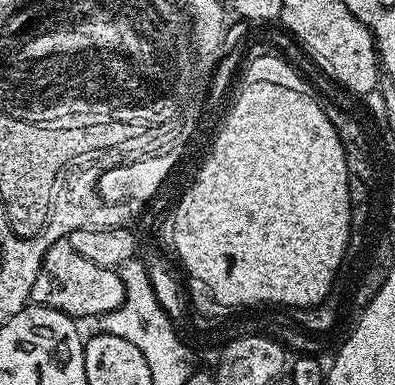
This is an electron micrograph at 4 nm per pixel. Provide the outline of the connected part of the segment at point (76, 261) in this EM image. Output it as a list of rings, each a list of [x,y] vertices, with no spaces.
[[[66,238],[53,243],[41,262],[41,270],[37,270],[37,278],[33,281],[31,304],[40,304],[53,310],[61,310],[72,318],[79,316],[95,316],[102,318],[106,312],[119,307],[123,298],[123,284],[119,281],[116,269],[102,268],[86,258],[81,258],[73,246],[69,246]]]

